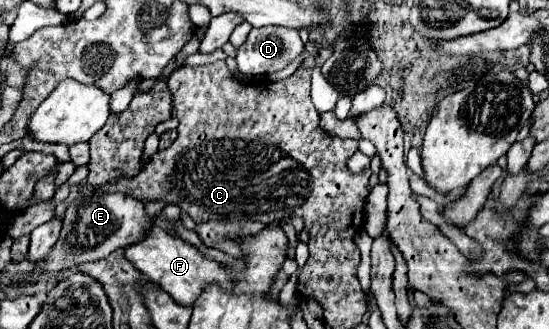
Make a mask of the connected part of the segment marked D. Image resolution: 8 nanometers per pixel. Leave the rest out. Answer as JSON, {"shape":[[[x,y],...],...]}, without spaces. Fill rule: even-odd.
{"shape":[[[288,27],[252,29],[246,43],[238,47],[238,69],[250,77],[276,73],[298,59],[304,51],[300,31]]]}

